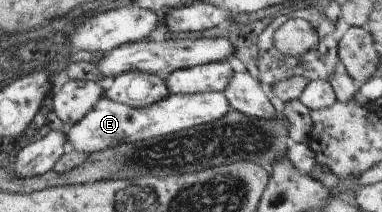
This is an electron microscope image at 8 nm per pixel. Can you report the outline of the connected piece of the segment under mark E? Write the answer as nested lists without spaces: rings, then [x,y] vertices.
[[[208,91],[198,94],[169,94],[166,99],[146,105],[132,107],[118,101],[112,101],[102,95],[96,105],[71,127],[67,127],[68,148],[92,153],[116,147],[121,143],[138,143],[155,137],[170,136],[173,133],[197,128],[222,119],[231,109],[224,92]]]

